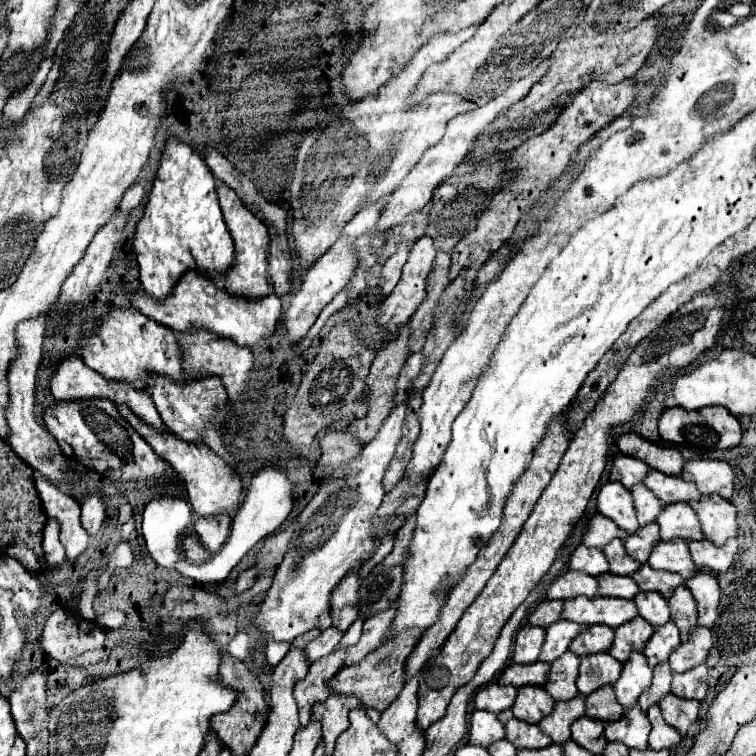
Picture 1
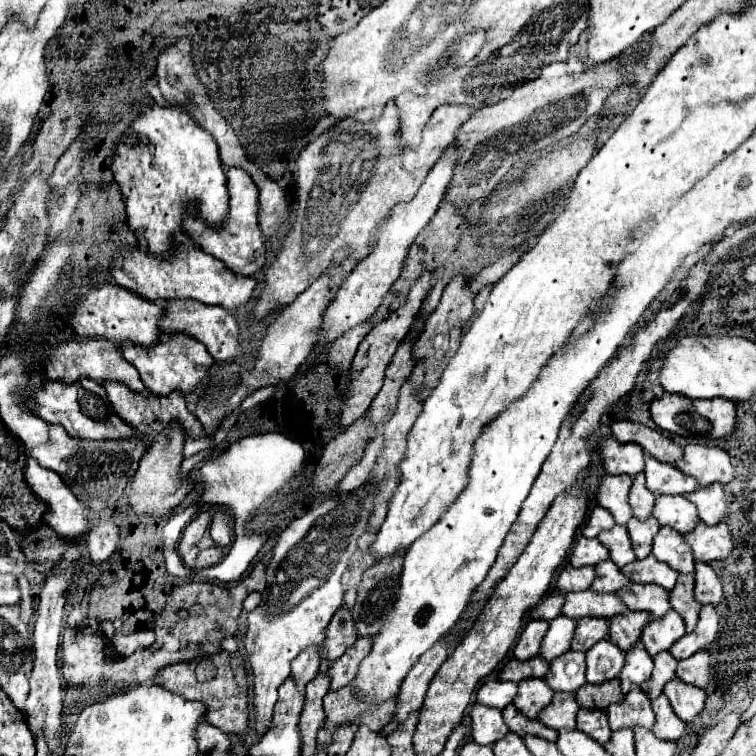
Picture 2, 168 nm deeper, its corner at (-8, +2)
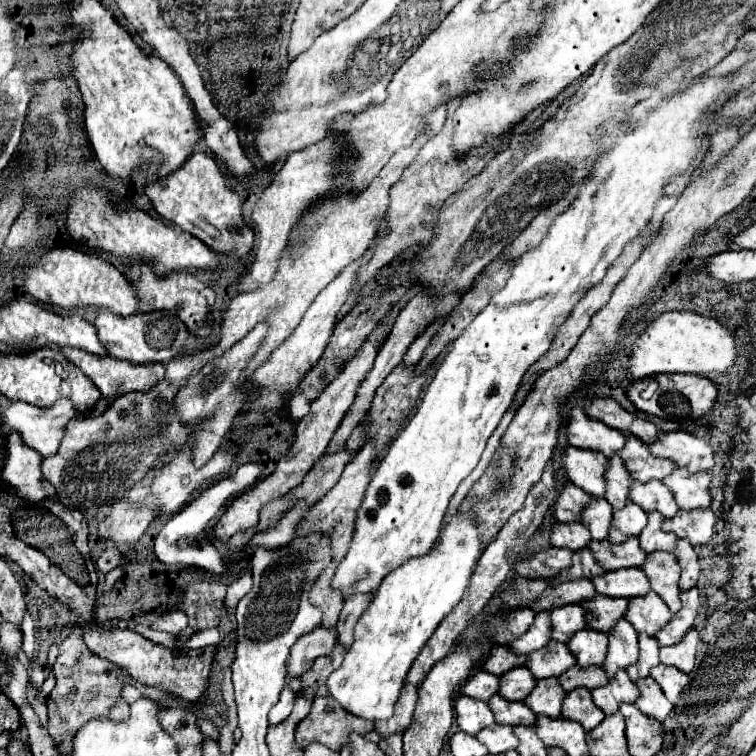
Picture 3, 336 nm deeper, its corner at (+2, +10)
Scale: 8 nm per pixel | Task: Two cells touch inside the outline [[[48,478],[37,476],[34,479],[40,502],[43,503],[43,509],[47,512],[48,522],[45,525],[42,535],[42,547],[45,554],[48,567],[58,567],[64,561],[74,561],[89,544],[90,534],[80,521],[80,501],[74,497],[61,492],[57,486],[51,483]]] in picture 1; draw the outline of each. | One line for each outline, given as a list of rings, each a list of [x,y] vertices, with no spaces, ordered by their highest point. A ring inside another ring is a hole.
[[[37,476],[34,479],[37,493],[39,494],[40,502],[43,503],[43,509],[47,512],[48,517],[55,518],[60,524],[60,542],[63,544],[66,551],[66,559],[74,561],[89,544],[90,534],[80,521],[80,501],[74,497],[61,492],[57,486],[51,483],[48,478]]]
[[[48,517],[43,530],[42,547],[48,567],[58,567],[66,560],[66,551],[60,542],[60,524],[55,518]]]

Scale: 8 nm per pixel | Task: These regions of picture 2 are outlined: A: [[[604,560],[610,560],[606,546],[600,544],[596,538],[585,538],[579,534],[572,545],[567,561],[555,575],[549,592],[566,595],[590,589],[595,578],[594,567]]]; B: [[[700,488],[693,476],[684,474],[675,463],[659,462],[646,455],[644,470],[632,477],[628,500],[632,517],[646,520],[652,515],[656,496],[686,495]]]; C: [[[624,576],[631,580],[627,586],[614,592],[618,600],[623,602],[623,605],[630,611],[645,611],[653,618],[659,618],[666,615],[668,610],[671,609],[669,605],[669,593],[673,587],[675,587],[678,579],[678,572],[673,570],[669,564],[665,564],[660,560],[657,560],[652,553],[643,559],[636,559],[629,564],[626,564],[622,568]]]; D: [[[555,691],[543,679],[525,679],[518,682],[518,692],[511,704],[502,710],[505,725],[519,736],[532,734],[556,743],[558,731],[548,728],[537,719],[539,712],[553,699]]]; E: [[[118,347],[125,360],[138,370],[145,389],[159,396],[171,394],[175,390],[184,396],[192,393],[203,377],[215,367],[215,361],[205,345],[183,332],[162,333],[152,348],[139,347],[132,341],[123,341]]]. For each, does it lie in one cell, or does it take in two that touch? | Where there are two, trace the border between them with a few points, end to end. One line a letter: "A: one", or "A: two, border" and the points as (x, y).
A: two, border (567, 559), (574, 567), (580, 567), (587, 563), (594, 566)
B: two, border (643, 471), (645, 486), (655, 496)
C: two, border (631, 583), (657, 583), (667, 591)
D: two, border (512, 702), (519, 711), (528, 717), (536, 719)
E: one

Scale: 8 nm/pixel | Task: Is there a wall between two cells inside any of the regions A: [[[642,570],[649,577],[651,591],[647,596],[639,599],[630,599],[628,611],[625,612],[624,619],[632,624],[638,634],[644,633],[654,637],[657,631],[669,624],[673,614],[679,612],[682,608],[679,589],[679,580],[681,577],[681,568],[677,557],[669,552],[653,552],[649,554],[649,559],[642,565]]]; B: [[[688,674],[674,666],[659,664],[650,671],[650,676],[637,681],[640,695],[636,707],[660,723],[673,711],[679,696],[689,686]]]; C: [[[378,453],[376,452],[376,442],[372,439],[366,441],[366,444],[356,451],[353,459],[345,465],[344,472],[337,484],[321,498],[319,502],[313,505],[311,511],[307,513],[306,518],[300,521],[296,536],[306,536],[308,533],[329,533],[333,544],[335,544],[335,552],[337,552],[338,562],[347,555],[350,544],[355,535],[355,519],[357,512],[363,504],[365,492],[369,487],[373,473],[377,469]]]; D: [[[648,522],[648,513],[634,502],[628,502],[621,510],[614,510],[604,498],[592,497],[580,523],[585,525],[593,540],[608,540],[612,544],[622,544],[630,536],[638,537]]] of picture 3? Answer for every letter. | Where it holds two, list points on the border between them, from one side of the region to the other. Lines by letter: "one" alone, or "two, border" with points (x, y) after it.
A: two, border (651, 591), (654, 591), (673, 613)
B: two, border (650, 674), (650, 677), (660, 687), (662, 693), (674, 704)
C: one
D: two, border (614, 510), (608, 528), (608, 538)

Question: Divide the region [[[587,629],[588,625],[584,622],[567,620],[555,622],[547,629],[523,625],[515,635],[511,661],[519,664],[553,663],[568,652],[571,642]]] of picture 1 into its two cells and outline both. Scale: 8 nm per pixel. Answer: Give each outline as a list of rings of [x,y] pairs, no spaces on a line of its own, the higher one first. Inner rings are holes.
[[[562,620],[546,629],[545,643],[543,643],[539,661],[553,663],[562,654],[569,651],[571,642],[585,632],[588,625],[584,622]]]
[[[523,625],[515,635],[511,661],[519,664],[538,662],[545,638],[546,628]]]

